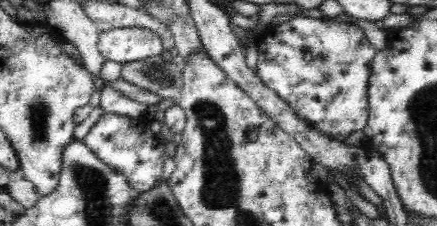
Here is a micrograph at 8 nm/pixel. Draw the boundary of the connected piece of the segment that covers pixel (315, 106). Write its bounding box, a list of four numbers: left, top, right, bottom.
[255,17,379,142]

